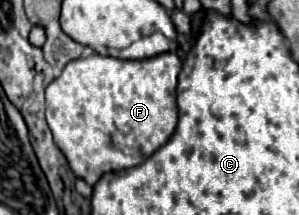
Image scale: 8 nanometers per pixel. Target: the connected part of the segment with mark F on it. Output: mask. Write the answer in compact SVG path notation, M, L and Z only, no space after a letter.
M85 47L83 57L87 59L69 61L61 77L47 87L45 117L53 133L53 141L67 157L75 177L83 179L89 185L95 185L107 169L127 169L141 165L175 133L179 119L175 87L177 75L181 71L181 59L173 53L163 53L143 61L121 61L113 57L103 57L89 47Z

